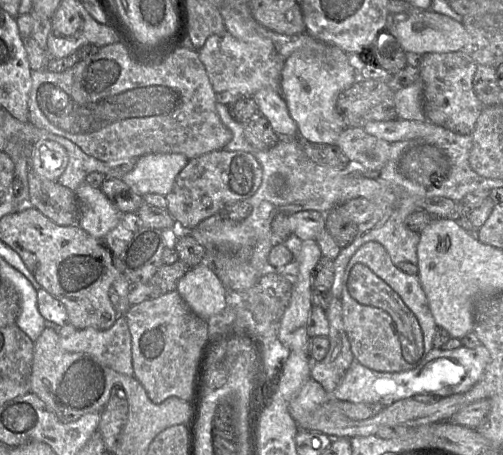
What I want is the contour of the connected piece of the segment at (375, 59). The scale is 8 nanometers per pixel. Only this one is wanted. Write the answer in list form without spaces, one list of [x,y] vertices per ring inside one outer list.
[[[386,31],[380,32],[373,41],[365,63],[374,63],[386,70],[391,77],[398,74],[406,65],[406,52],[397,39]]]

